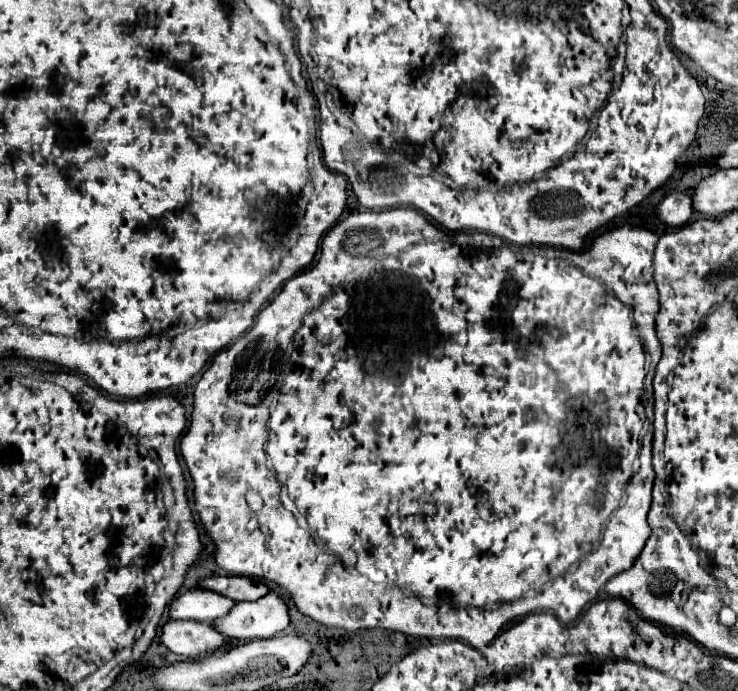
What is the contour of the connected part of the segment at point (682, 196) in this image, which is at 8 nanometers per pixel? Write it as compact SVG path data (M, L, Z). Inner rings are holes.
M671 192L655 206L655 216L667 226L673 226L673 228L685 226L693 216L691 196L685 192Z

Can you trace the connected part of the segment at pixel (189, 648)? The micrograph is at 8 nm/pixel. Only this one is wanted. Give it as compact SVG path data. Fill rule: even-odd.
M169 620L161 628L161 642L179 656L199 658L219 650L227 638L223 634L217 634L217 630L205 622Z

